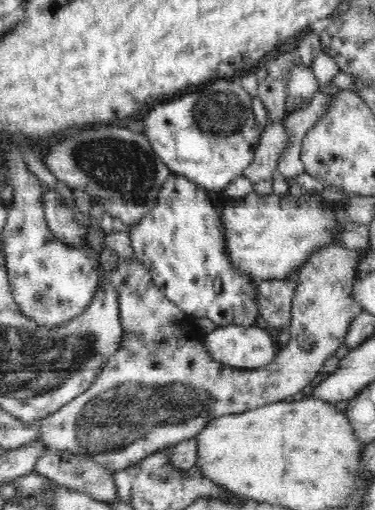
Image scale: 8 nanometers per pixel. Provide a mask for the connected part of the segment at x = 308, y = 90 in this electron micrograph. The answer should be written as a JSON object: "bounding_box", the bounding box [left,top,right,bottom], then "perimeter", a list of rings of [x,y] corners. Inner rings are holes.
{"bounding_box":[286,63,319,114],"perimeter":[[[294,63],[290,67],[288,75],[286,113],[292,114],[308,105],[309,101],[319,91],[319,82],[316,80],[314,72],[302,63]],[[300,103],[306,104],[300,107]]]}

